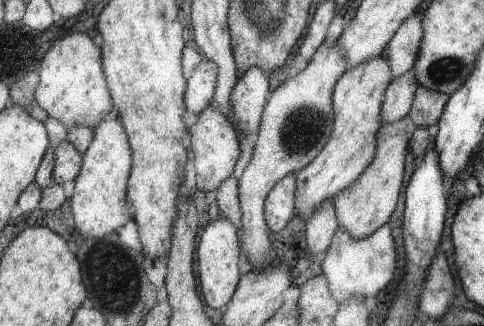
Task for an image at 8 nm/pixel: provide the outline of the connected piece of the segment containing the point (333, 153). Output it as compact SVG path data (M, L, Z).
M372 58L364 64L358 64L338 80L330 100L330 136L322 150L314 156L314 160L310 160L310 164L292 174L294 212L298 214L294 218L300 224L308 224L322 204L336 200L338 194L346 192L346 188L350 188L350 184L354 184L362 176L362 172L366 172L366 168L370 168L370 164L374 162L374 140L378 136L378 128L408 118L416 86L418 84L412 70L392 80L390 68L382 58Z

